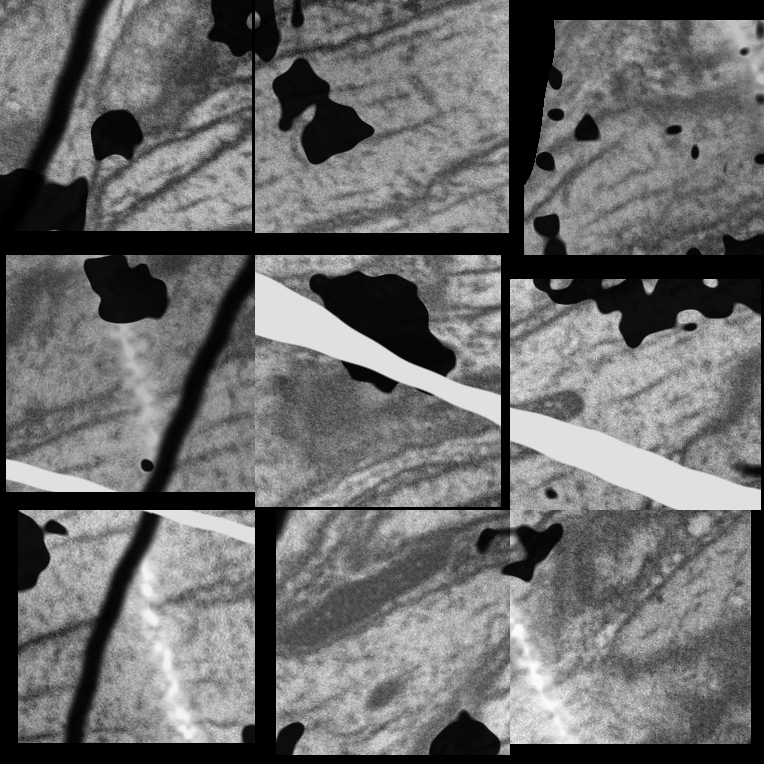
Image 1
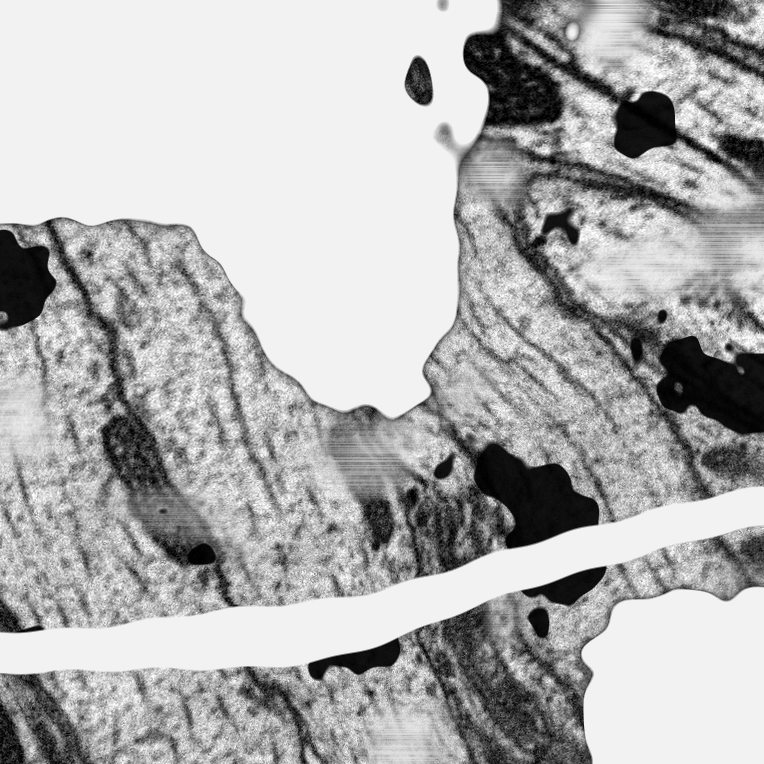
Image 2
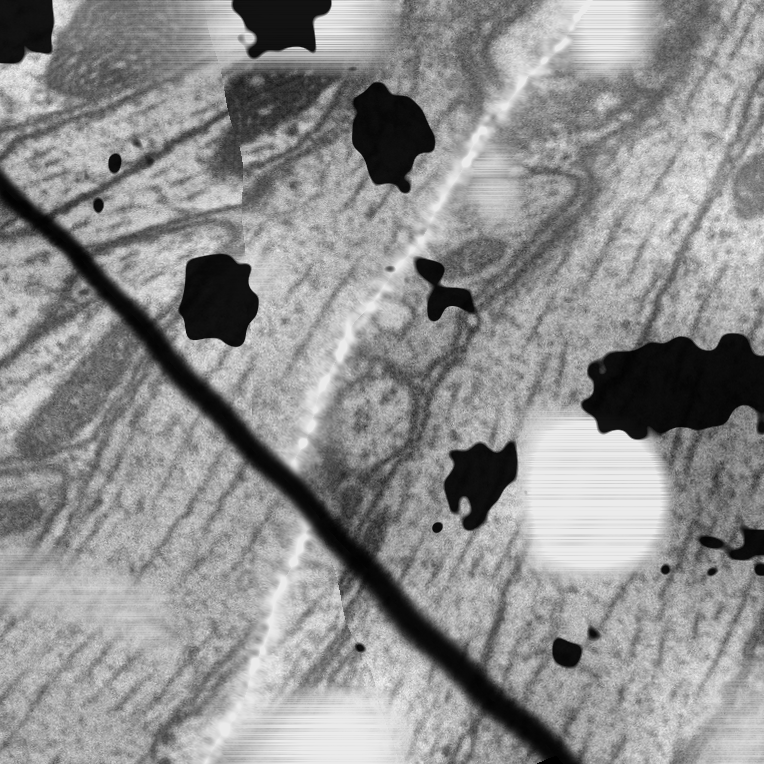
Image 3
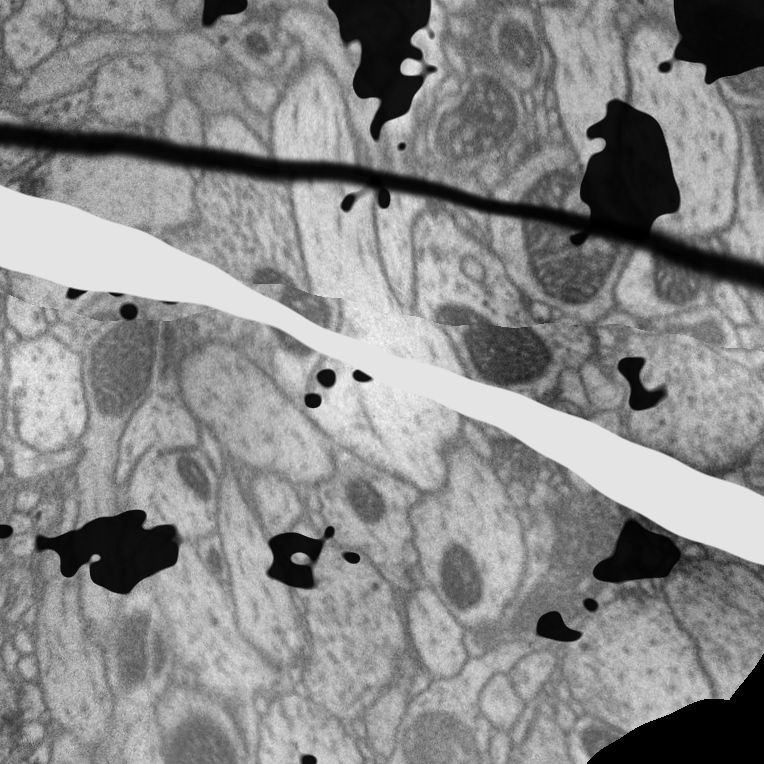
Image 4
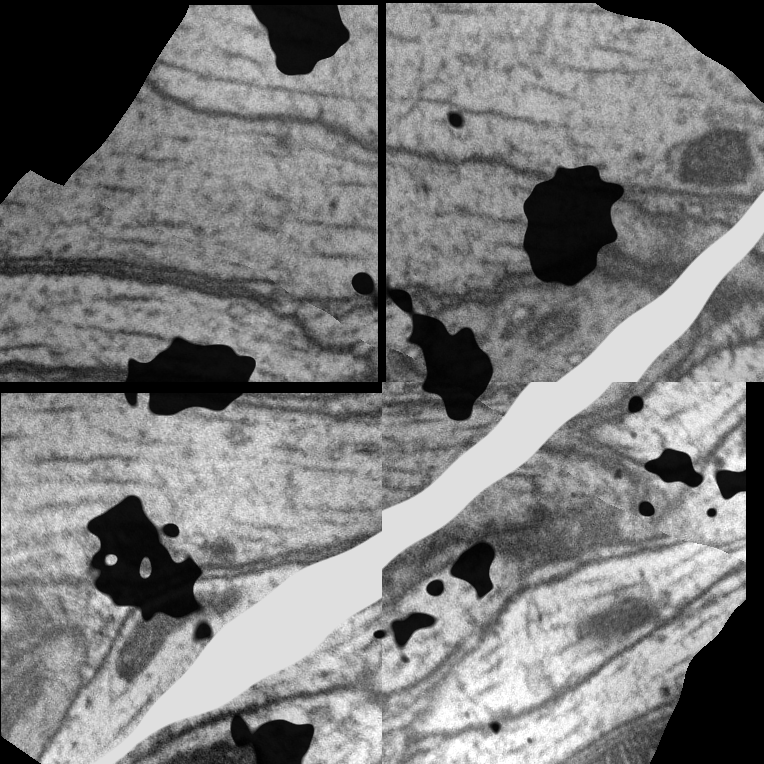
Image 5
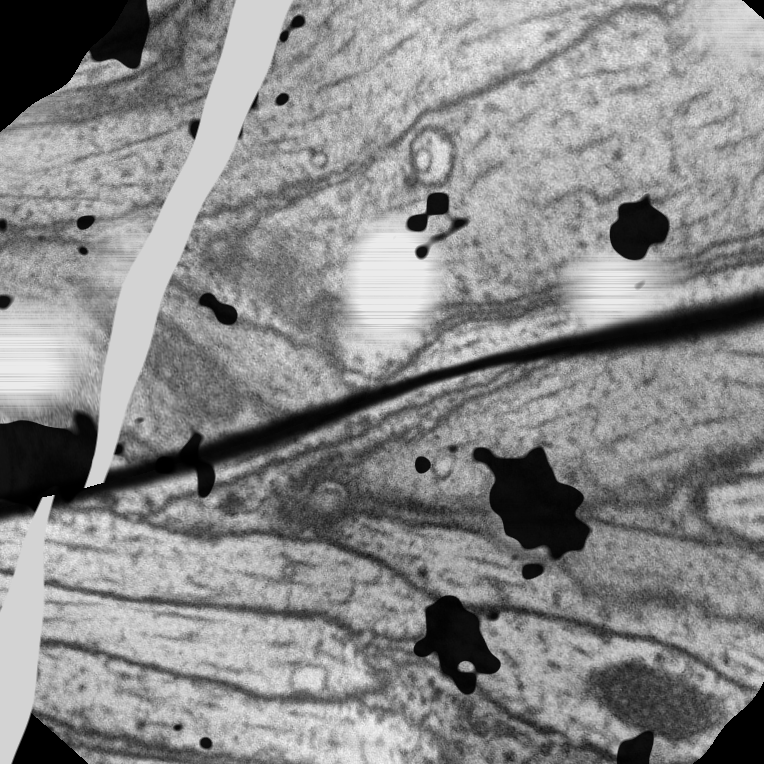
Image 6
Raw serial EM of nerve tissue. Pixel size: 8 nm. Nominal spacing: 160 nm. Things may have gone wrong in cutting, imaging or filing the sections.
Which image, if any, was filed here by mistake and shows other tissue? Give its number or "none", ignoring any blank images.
4

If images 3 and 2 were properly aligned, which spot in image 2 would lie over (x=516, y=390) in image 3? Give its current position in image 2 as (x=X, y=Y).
(x=248, y=383)

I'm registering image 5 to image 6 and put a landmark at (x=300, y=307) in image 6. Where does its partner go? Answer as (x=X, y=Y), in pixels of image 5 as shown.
(x=474, y=255)

